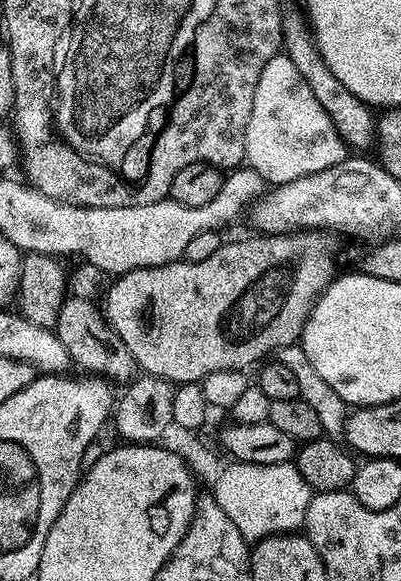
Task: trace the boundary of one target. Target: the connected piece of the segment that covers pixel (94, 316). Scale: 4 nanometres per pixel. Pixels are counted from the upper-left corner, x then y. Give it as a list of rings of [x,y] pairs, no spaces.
[[[69,297],[63,303],[61,313],[54,330],[58,339],[70,353],[72,364],[87,370],[88,374],[104,378],[110,382],[128,384],[137,373],[137,364],[128,346],[125,345],[120,335],[111,328],[106,316],[95,307],[92,300]]]

